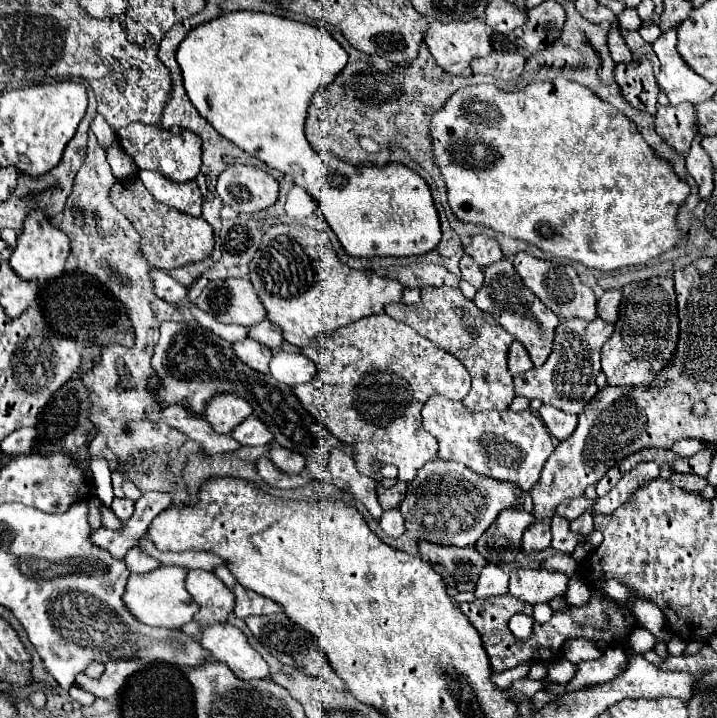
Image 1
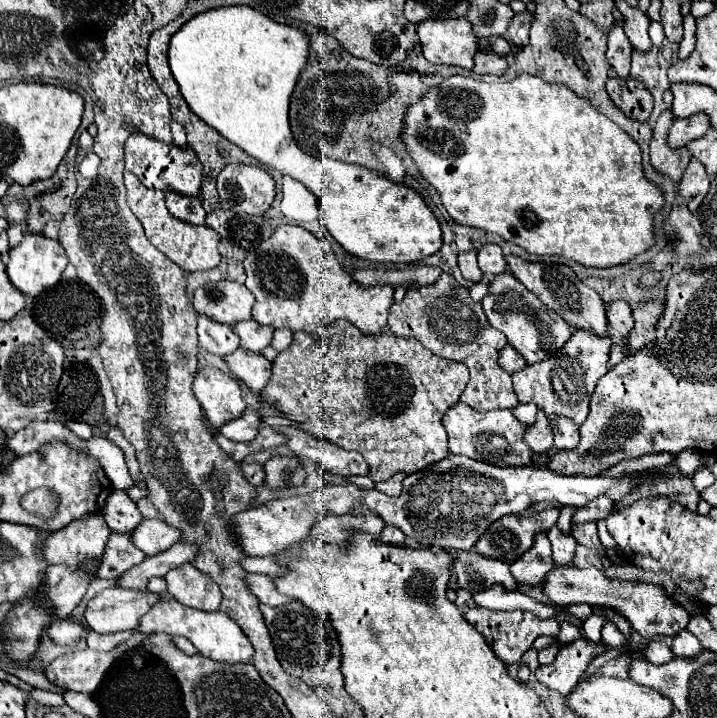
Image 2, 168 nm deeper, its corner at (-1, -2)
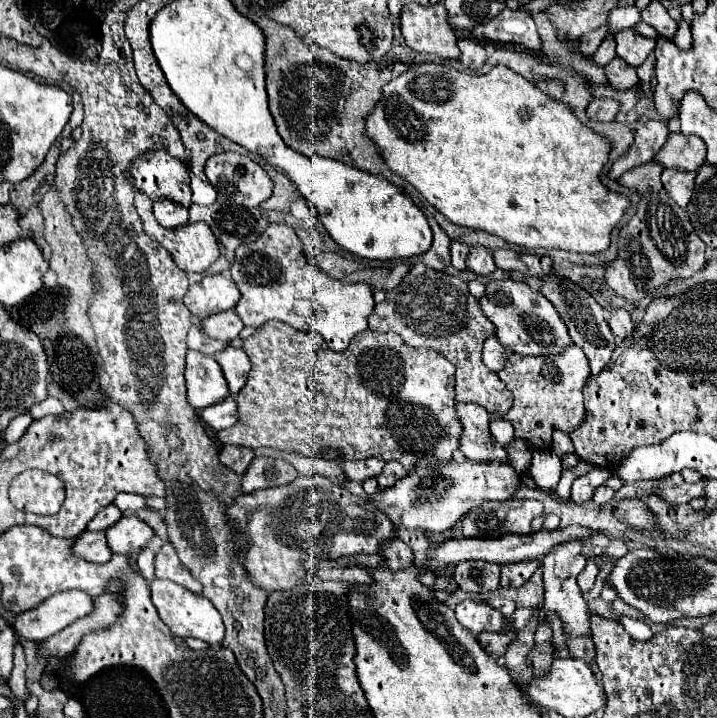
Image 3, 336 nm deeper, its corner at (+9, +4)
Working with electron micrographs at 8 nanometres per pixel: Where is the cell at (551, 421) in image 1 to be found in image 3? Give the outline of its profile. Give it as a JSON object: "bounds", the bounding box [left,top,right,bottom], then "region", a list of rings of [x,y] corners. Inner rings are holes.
{"bounds":[552,429,574,455],"region":[[[554,429],[554,433],[552,433],[552,447],[554,447],[554,453],[556,455],[566,455],[566,453],[572,453],[574,451],[572,441],[570,441],[570,435],[562,433],[560,429]]]}

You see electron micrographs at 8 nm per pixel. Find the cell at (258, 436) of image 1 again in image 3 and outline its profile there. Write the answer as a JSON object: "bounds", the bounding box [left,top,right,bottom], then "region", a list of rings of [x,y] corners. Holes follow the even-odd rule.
{"bounds":[200,397,238,431],"region":[[[226,397],[224,401],[220,401],[214,407],[202,409],[200,417],[214,429],[214,431],[222,431],[222,429],[230,429],[232,425],[236,425],[238,421],[238,407],[234,397]]]}

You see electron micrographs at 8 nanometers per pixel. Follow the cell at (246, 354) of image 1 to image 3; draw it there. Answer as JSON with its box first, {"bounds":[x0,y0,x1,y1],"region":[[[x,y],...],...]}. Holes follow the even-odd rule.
{"bounds":[214,345,250,395],"region":[[[228,345],[224,351],[216,353],[214,359],[222,365],[222,371],[224,371],[224,377],[228,381],[230,393],[238,395],[238,391],[244,387],[244,383],[248,379],[248,373],[250,373],[250,357],[246,355],[244,349]]]}

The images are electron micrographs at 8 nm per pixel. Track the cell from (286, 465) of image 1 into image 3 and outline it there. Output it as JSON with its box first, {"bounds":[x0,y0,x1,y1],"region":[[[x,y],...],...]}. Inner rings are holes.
{"bounds":[242,457,298,493],"region":[[[254,457],[248,471],[242,477],[242,489],[246,493],[254,493],[258,489],[270,489],[288,485],[298,477],[296,469],[284,461],[274,457]]]}

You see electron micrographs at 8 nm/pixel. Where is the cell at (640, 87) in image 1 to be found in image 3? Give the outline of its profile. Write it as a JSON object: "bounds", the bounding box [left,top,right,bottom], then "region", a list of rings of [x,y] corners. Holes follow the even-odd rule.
{"bounds":[588,97,620,121],"region":[[[596,97],[588,105],[588,117],[598,119],[598,121],[614,121],[620,111],[620,103],[610,97]]]}

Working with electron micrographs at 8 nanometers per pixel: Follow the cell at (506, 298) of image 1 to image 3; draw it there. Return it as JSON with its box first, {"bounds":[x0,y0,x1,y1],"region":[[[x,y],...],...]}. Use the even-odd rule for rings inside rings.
{"bounds":[480,279,570,355],"region":[[[502,279],[502,281],[490,281],[486,285],[486,293],[480,299],[480,307],[484,315],[496,325],[496,337],[498,341],[512,349],[518,355],[556,355],[560,353],[568,343],[570,335],[560,319],[554,305],[540,295],[538,291],[530,289],[526,283]]]}

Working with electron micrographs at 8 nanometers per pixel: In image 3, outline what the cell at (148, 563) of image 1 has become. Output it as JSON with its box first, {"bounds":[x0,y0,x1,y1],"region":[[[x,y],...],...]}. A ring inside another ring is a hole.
{"bounds":[74,531,114,563],"region":[[[104,531],[82,533],[82,537],[78,537],[78,541],[74,545],[74,551],[80,557],[84,557],[88,561],[94,561],[94,563],[106,563],[106,561],[110,561],[110,557],[114,557],[112,549],[106,543],[106,533]]]}

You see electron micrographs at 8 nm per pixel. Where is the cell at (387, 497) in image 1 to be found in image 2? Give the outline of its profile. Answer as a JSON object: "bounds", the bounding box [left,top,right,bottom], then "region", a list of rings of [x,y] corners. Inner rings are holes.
{"bounds":[376,473,406,497],"region":[[[396,473],[396,475],[390,477],[388,481],[378,483],[376,489],[382,491],[382,493],[386,493],[386,495],[390,495],[390,497],[396,497],[396,495],[402,491],[402,481],[404,481],[404,477],[406,477],[404,473]]]}

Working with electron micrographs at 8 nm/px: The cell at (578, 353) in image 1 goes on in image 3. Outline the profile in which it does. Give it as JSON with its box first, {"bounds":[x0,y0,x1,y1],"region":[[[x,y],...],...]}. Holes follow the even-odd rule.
{"bounds":[498,343,590,449],"region":[[[570,343],[558,357],[512,355],[498,375],[514,395],[512,409],[500,417],[514,425],[516,437],[530,441],[536,449],[550,447],[554,429],[570,433],[584,419],[582,387],[590,377],[590,365],[578,345]]]}

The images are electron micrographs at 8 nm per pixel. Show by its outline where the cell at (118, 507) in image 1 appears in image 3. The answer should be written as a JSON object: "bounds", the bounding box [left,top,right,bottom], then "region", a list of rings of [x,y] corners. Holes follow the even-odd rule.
{"bounds":[88,505,122,531],"region":[[[106,505],[106,509],[102,509],[88,525],[88,531],[104,531],[110,525],[114,525],[118,519],[122,517],[122,511],[116,505]]]}

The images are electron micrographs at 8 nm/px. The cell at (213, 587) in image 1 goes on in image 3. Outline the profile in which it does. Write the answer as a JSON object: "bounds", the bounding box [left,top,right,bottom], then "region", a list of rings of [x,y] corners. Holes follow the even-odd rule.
{"bounds":[156,543,202,593],"region":[[[164,543],[156,555],[156,577],[170,579],[192,593],[202,593],[202,583],[198,583],[198,579],[194,579],[192,573],[182,565],[172,543]]]}

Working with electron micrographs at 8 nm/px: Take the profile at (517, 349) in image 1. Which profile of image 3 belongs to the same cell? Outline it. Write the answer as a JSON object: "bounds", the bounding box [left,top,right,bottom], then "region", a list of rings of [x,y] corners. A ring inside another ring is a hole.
{"bounds":[482,337,514,371],"region":[[[488,337],[484,343],[484,351],[482,351],[482,359],[484,363],[492,369],[492,371],[500,371],[504,367],[504,363],[512,357],[514,353],[510,353],[510,349],[506,349],[500,341],[496,341],[496,337]]]}

